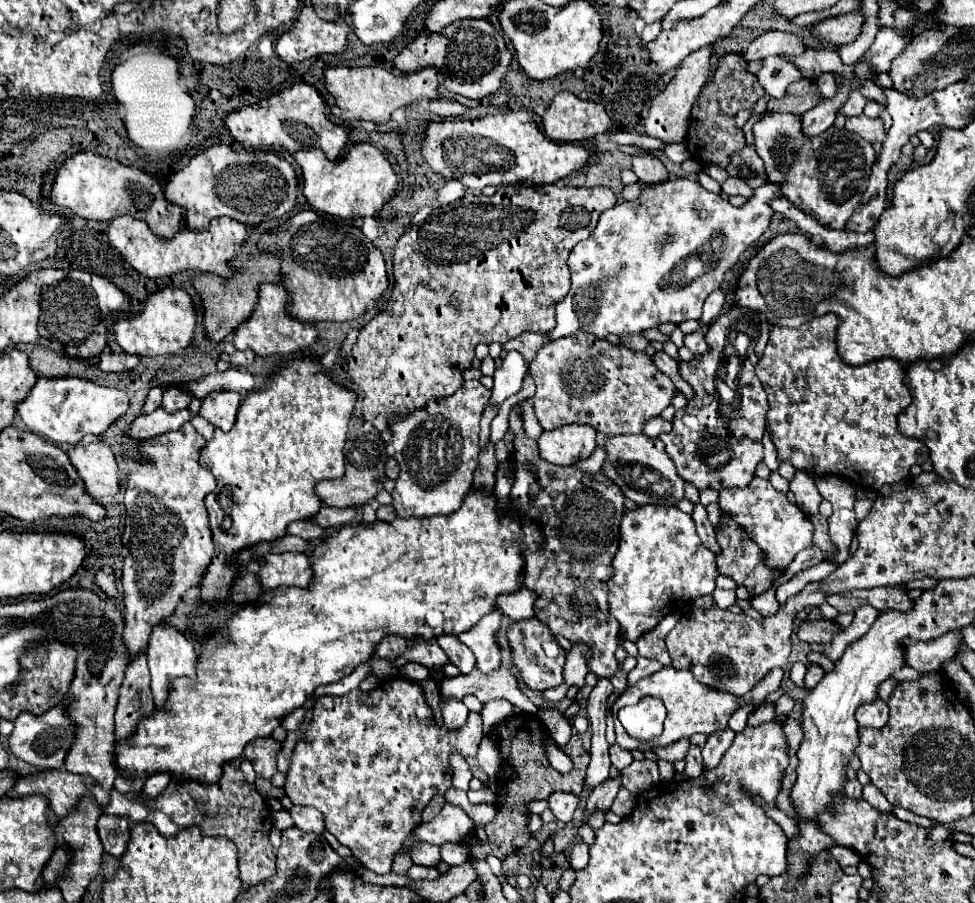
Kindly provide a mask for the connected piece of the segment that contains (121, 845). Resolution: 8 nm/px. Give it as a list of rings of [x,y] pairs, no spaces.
[[[101,816],[97,822],[97,830],[99,830],[99,838],[103,842],[105,852],[119,858],[127,850],[127,844],[129,844],[129,821],[127,818]]]

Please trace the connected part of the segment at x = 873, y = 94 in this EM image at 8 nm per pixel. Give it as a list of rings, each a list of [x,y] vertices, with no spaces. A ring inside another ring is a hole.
[[[867,78],[867,80],[863,80],[863,84],[861,84],[861,88],[859,88],[859,92],[865,96],[865,98],[873,98],[873,100],[877,100],[877,102],[883,102],[884,105],[887,105],[886,98],[883,98],[883,92],[881,92],[881,88],[871,80],[871,78]]]

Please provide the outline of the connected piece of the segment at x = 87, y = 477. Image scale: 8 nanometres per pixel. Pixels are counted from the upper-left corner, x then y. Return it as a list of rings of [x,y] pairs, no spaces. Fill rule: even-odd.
[[[95,440],[85,446],[77,444],[67,452],[67,456],[79,470],[79,476],[87,486],[87,494],[93,498],[115,496],[121,490],[119,462],[103,440]]]

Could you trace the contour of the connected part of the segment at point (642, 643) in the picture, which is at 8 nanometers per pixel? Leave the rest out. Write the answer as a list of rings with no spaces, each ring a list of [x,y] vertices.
[[[681,612],[667,614],[667,618],[663,618],[663,622],[659,622],[659,626],[655,626],[655,630],[649,630],[647,634],[643,634],[643,638],[637,640],[639,656],[657,660],[663,666],[671,666],[671,658],[669,658],[669,652],[665,646],[665,634],[677,624],[679,618],[681,618]]]

